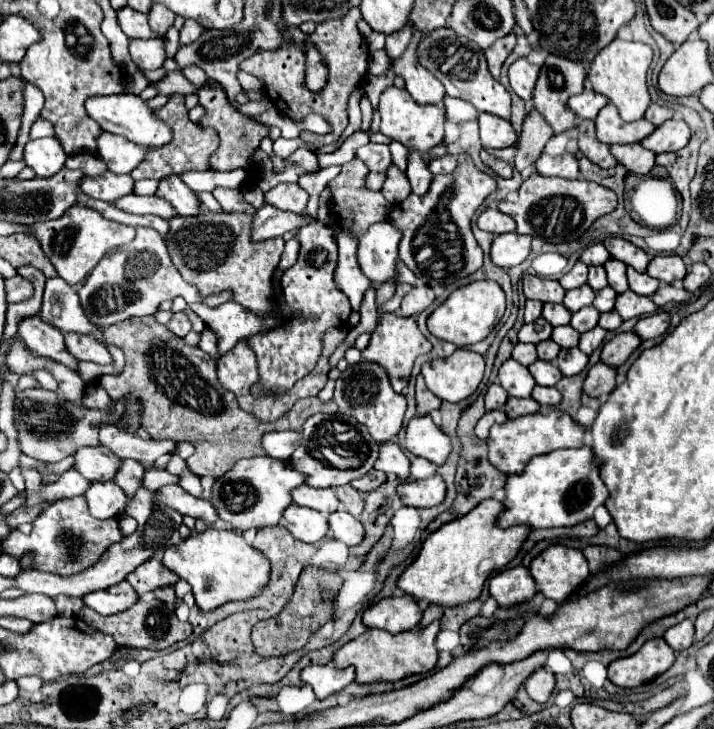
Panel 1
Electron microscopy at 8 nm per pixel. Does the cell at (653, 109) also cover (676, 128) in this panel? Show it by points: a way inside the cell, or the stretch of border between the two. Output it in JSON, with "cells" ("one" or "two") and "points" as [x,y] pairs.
{"cells":"two","points":[[656,126],[662,125],[662,123],[664,123],[664,121],[668,121],[668,119],[673,119],[676,115]]}

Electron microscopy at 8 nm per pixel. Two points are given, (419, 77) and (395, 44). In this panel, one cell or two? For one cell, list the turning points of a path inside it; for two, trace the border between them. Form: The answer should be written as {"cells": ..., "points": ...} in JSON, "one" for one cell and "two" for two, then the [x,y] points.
{"cells":"two","points":[[395,60],[398,59],[398,57],[401,57],[406,52],[406,49],[408,48],[408,45],[411,43],[413,37],[413,28]]}

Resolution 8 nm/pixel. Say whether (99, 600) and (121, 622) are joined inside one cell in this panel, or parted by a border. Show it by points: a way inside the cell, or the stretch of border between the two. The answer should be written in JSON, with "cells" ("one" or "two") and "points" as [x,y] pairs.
{"cells":"two","points":[[85,604],[98,611],[98,613],[108,616],[115,615],[120,613],[120,611],[125,611],[128,607],[132,607],[139,598]]}

